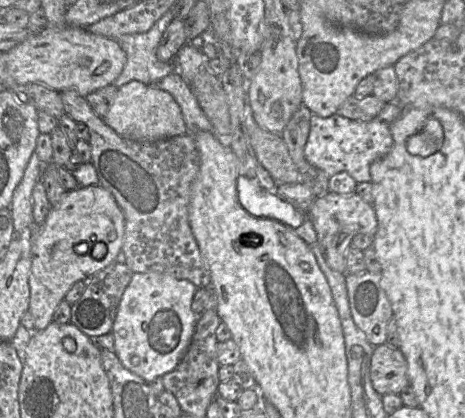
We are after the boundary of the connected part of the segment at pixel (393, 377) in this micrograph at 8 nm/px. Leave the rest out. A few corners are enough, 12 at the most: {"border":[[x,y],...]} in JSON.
{"border":[[388,342],[375,346],[370,376],[382,396],[410,385],[404,354]]}

